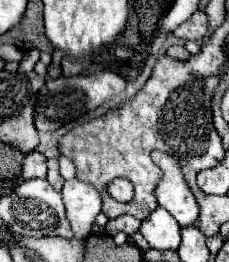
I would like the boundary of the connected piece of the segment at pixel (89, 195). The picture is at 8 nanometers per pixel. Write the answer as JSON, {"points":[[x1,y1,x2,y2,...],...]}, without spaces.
{"points":[[79,179,65,181,61,193,75,237,89,237,91,225,101,211,101,195,97,195,97,189,93,189,93,185,81,183]]}

